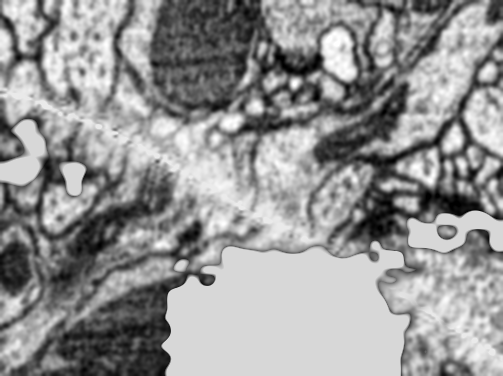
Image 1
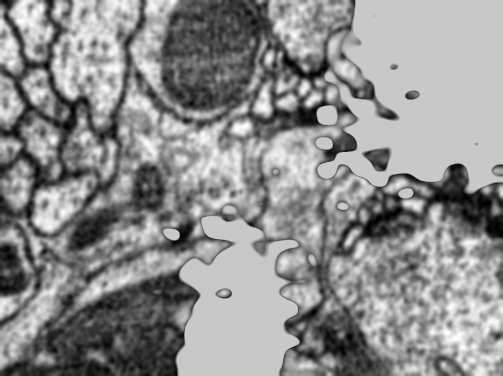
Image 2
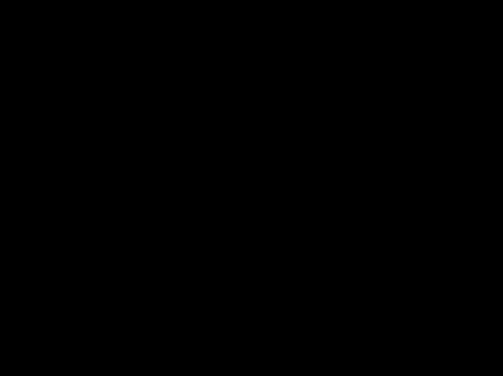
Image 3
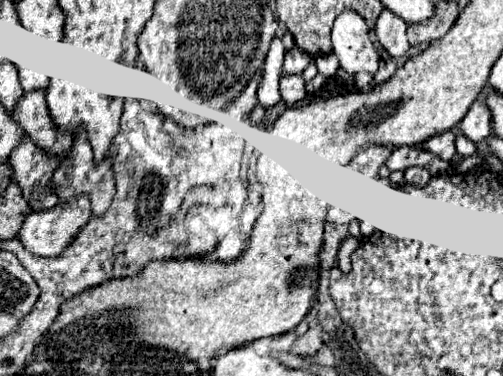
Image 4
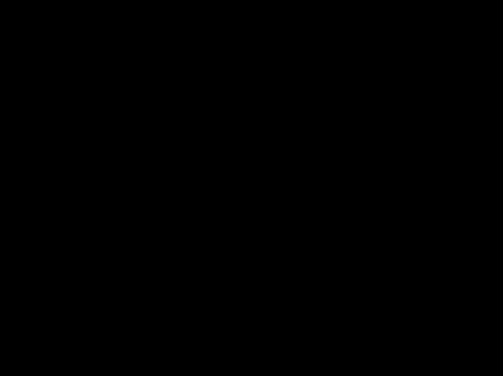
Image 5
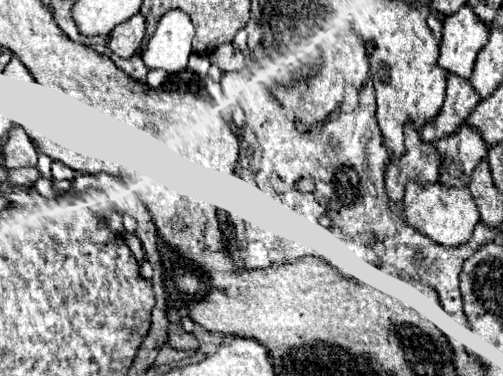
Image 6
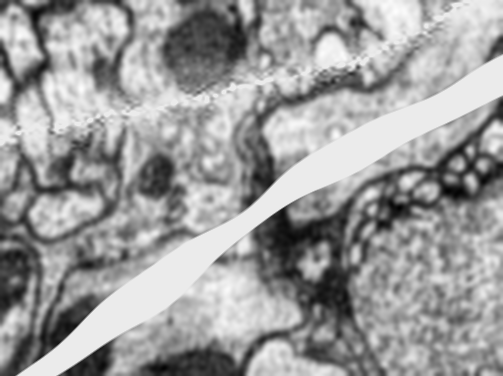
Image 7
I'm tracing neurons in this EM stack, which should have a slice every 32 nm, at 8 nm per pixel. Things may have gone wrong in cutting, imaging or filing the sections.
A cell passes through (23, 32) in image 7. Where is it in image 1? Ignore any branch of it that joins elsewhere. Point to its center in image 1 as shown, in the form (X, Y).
(20, 3)

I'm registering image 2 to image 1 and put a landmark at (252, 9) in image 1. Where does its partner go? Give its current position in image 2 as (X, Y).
(260, 13)

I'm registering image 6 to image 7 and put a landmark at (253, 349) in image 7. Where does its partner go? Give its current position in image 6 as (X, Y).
(258, 345)

